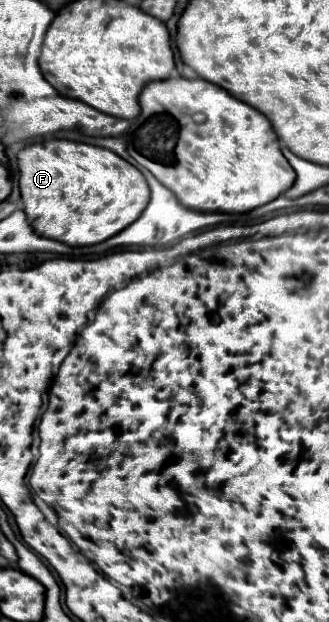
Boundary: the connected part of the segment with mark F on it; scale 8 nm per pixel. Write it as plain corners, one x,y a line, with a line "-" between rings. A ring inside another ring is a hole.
46,138
18,152
24,212
36,234
68,246
90,246
122,232
150,202
142,172
112,150

